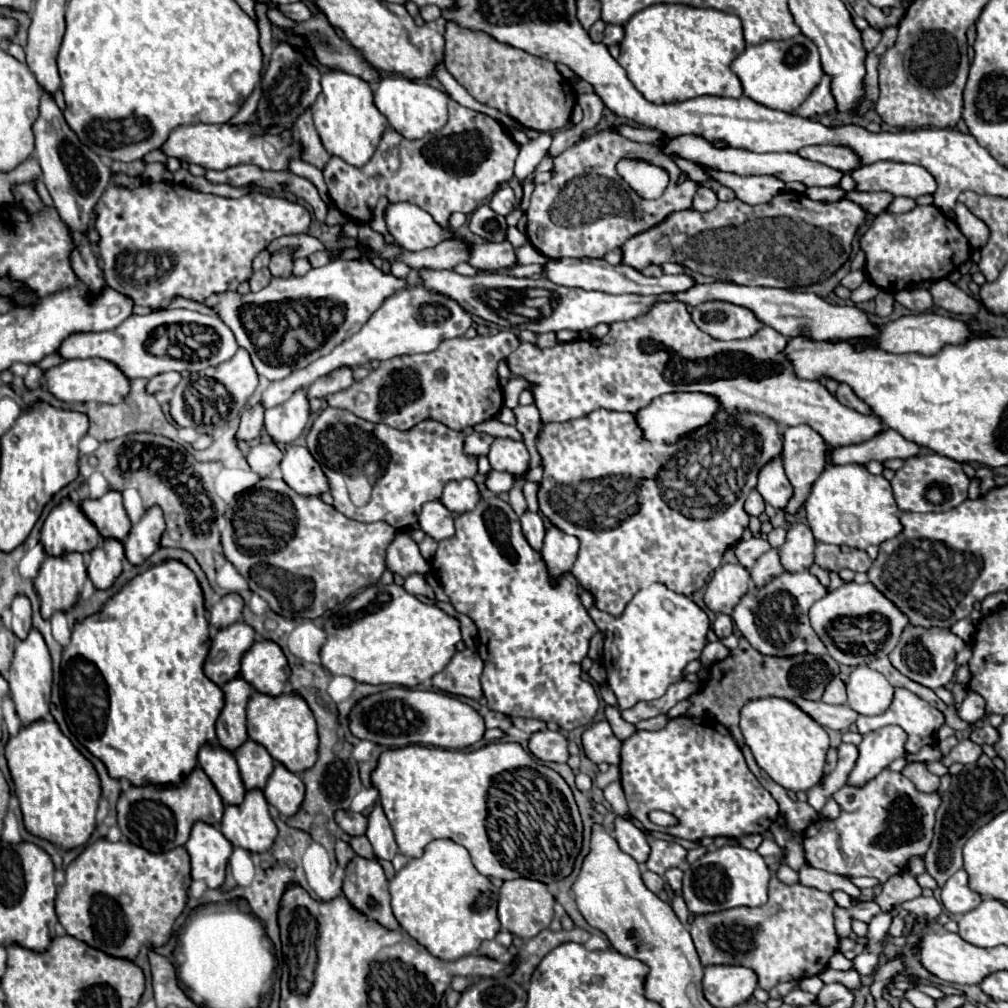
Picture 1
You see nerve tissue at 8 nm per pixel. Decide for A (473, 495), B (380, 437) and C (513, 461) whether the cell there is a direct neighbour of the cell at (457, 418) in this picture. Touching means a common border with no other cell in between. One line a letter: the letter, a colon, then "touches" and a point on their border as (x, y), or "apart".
A: apart
B: touches (393, 426)
C: apart

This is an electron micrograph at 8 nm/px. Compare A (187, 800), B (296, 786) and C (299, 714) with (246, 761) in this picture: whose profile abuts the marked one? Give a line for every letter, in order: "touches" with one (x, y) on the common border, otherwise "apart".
A: apart
B: touches (269, 775)
C: touches (264, 747)

